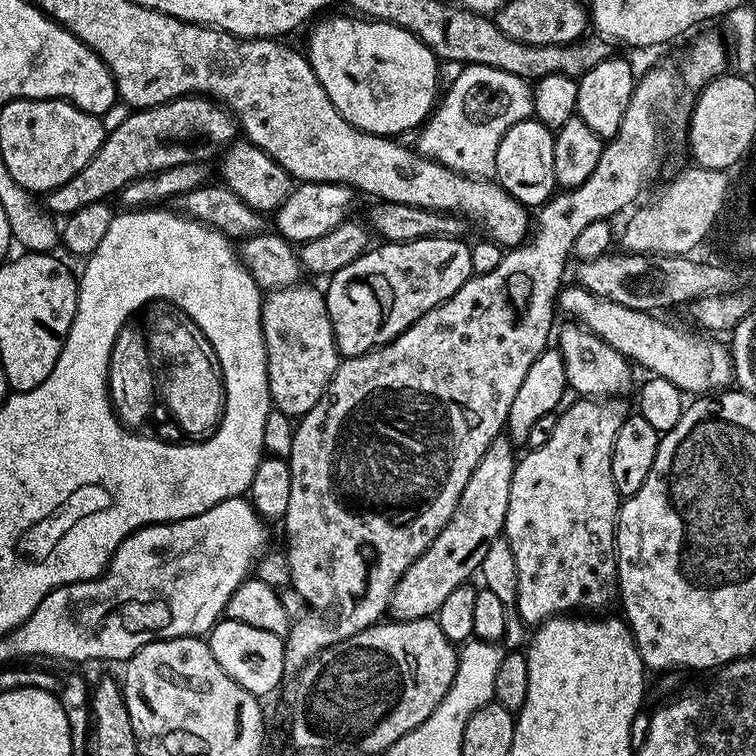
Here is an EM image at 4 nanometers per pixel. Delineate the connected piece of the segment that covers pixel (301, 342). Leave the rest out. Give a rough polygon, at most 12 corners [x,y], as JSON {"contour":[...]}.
{"contour":[[324,292],[260,306],[272,408],[305,416],[342,359]]}

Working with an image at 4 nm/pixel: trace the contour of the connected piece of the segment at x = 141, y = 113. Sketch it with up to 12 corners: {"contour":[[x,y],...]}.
{"contour":[[180,96],[129,111],[94,158],[43,197],[53,217],[160,171],[160,139],[228,146],[235,119]]}

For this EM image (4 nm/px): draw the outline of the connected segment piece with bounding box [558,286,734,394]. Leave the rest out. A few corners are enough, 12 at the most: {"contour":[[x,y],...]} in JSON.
{"contour":[[579,286],[558,308],[681,393],[733,383],[719,339]]}

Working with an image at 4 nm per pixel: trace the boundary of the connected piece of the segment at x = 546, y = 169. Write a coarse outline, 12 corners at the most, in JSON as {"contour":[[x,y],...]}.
{"contour":[[535,118],[498,146],[500,187],[529,210],[551,200],[553,129]]}

